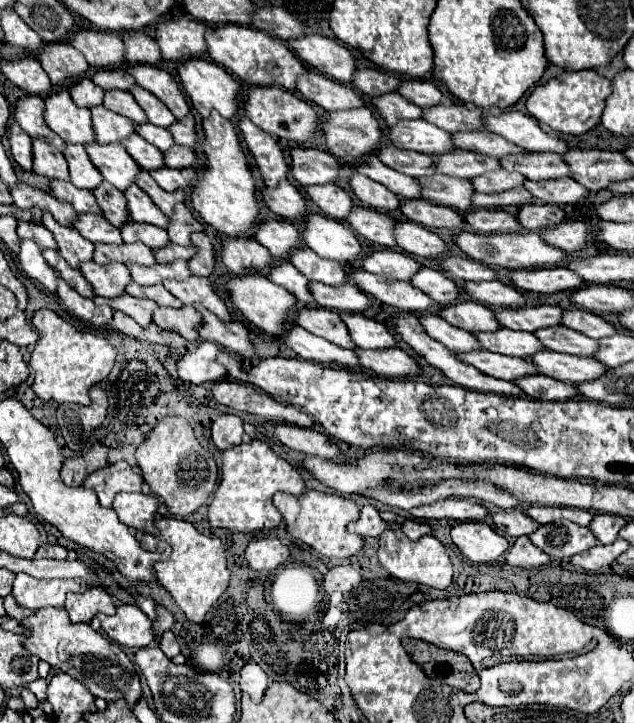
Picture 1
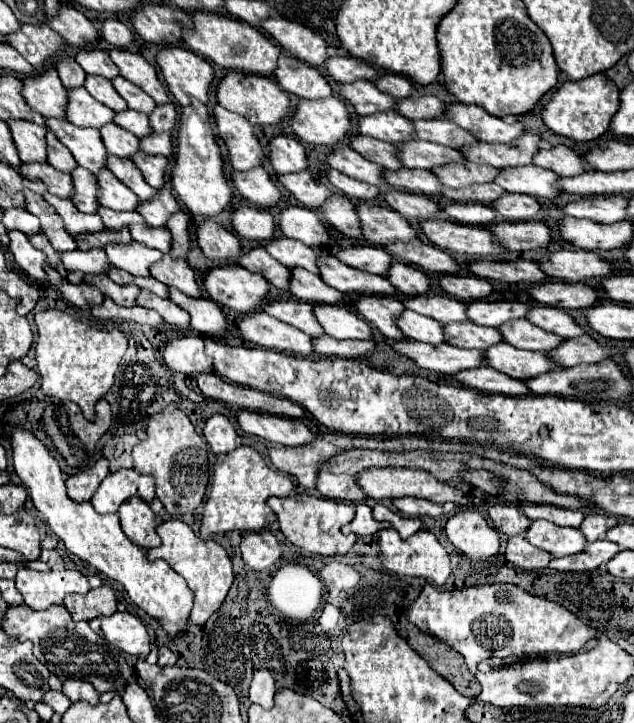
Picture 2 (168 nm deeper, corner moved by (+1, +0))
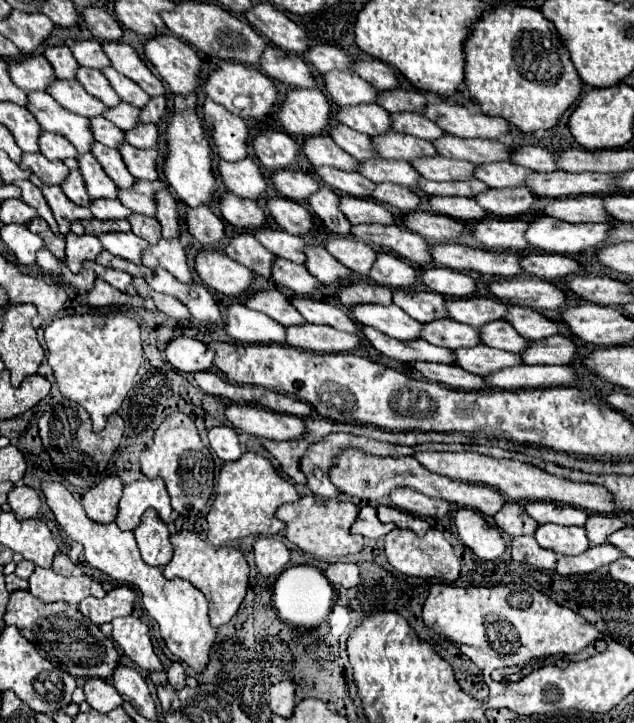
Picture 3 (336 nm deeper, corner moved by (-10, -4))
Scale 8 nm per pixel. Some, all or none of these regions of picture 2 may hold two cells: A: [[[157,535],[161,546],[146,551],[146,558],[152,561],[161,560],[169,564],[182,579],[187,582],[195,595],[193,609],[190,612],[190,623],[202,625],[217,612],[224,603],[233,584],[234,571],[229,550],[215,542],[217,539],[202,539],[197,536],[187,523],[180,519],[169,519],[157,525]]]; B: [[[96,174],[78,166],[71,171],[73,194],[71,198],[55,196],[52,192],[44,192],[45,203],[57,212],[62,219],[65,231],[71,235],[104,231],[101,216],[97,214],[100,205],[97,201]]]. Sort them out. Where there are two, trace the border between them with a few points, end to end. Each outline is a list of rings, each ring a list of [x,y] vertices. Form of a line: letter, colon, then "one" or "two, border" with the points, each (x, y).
A: one
B: two, border (70, 198), (72, 204), (79, 210), (95, 213)

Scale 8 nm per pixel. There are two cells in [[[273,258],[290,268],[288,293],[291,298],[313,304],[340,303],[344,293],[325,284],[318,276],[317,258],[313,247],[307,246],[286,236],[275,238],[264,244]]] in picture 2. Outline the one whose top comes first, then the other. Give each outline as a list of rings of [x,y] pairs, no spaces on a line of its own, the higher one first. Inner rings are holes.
[[[281,236],[281,238],[272,239],[264,244],[264,248],[267,253],[287,268],[298,267],[318,273],[316,263],[318,253],[313,247],[302,244],[299,240]]]
[[[298,267],[290,268],[287,291],[291,298],[302,302],[310,302],[311,305],[335,305],[335,303],[340,303],[344,299],[344,293],[325,284],[318,273]]]

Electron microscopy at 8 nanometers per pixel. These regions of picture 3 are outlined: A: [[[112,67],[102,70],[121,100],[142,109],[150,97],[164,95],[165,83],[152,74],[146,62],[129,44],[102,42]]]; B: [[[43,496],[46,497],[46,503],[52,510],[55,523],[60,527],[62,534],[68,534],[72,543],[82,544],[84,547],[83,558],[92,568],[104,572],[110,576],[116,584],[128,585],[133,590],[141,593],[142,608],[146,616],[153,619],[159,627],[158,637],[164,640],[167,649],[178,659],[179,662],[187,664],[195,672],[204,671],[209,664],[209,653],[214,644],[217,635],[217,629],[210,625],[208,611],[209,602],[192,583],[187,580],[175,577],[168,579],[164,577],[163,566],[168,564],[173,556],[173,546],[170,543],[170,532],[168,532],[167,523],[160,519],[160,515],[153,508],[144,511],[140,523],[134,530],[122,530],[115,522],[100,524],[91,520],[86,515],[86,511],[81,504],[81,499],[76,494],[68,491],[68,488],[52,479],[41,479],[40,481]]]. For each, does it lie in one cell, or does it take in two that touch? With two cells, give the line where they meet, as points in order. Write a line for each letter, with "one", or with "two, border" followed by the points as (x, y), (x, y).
A: two, border (112, 67), (135, 81), (150, 96)
B: two, border (133, 530), (134, 539), (141, 558), (146, 563), (161, 568)

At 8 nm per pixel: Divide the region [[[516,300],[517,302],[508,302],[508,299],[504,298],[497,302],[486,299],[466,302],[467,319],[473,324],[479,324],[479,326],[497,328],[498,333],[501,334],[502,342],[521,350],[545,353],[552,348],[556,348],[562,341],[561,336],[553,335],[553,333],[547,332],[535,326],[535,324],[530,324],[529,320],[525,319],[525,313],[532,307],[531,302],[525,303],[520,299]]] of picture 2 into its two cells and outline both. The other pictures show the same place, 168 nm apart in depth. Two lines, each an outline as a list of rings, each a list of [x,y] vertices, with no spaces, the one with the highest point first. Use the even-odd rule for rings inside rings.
[[[507,298],[492,302],[491,300],[481,299],[466,302],[466,316],[473,324],[497,328],[508,320],[525,318],[526,311],[532,307],[531,302],[508,302]]]
[[[525,318],[505,321],[497,327],[497,331],[501,334],[502,342],[521,350],[545,353],[556,348],[562,341],[561,336],[530,324]]]

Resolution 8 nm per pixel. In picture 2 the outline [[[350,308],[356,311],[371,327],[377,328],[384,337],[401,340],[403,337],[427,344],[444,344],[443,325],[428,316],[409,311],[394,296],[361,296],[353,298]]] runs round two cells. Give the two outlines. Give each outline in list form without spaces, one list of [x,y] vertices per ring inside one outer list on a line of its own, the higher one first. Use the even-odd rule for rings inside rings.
[[[361,296],[353,298],[350,308],[371,327],[377,328],[384,337],[403,339],[396,324],[401,312],[406,310],[400,299],[394,296]]]
[[[406,309],[396,320],[402,335],[408,339],[427,344],[444,344],[443,325],[428,316]]]

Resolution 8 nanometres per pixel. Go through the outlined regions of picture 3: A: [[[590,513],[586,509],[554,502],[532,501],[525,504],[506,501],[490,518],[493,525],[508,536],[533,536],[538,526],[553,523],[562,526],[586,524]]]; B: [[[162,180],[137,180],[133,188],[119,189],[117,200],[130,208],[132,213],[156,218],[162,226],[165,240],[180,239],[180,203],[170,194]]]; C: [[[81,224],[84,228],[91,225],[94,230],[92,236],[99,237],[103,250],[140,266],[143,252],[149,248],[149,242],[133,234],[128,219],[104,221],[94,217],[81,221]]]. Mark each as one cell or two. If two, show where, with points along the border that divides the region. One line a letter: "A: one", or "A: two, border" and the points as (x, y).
A: two, border (524, 504), (525, 511), (539, 524)
B: two, border (166, 189), (162, 189), (155, 195), (155, 217)
C: two, border (130, 231), (108, 232), (103, 233), (99, 237)

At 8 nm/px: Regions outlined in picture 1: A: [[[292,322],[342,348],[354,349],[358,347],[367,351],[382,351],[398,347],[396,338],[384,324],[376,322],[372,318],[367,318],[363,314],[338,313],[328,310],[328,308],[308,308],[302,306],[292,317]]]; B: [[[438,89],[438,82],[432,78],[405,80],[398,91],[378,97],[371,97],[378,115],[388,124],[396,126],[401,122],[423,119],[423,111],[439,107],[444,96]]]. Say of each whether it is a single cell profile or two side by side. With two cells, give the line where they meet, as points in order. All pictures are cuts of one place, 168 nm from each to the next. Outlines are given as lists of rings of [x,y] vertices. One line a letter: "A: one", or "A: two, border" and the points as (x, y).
A: two, border (340, 313), (339, 315), (356, 347)
B: two, border (396, 91), (410, 101), (423, 110)

